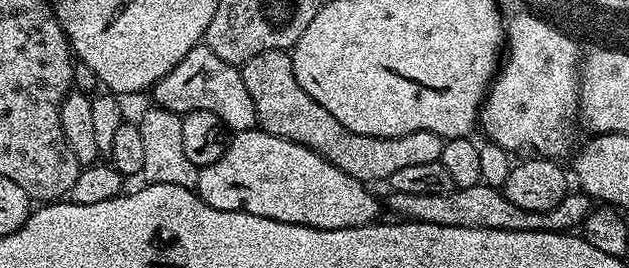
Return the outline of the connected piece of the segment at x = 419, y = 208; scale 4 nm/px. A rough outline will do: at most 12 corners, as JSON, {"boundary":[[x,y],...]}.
{"boundary":[[496,186],[439,196],[390,193],[401,220],[447,228],[573,232],[591,199],[570,192],[547,212]]}

